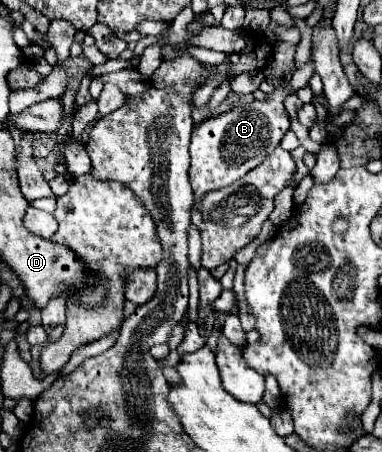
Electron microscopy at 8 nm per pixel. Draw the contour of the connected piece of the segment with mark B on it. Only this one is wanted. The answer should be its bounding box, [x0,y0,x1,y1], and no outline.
[190,60,314,206]

